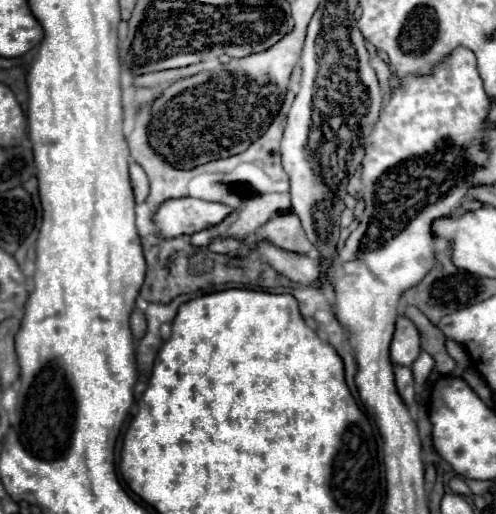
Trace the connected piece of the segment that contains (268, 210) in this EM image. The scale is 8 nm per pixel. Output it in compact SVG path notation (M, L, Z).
M260 194L242 200L240 208L230 214L222 224L200 230L190 236L190 244L204 248L216 238L248 238L276 212L290 210L290 194Z

